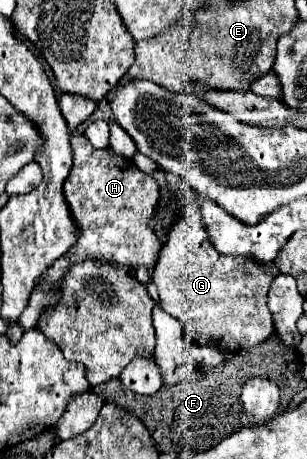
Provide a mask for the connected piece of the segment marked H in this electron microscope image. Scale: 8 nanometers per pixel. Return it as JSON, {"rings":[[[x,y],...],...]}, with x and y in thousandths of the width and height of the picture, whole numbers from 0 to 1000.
{"rings":[[[277,294],[231,298],[238,325],[238,364],[225,386],[205,399],[205,425],[231,455],[231,473],[244,477],[257,508],[251,529],[199,556],[166,582],[134,599],[121,625],[94,643],[94,660],[62,691],[62,708],[75,721],[114,712],[114,695],[140,682],[140,669],[160,669],[179,651],[179,617],[205,603],[205,595],[238,577],[283,560],[375,569],[381,577],[414,577],[446,586],[453,577],[485,582],[505,556],[524,542],[524,529],[505,503],[485,495],[492,468],[518,438],[518,407],[492,381],[472,381],[440,364],[433,351],[375,338],[355,325],[296,325],[303,316]]]}

